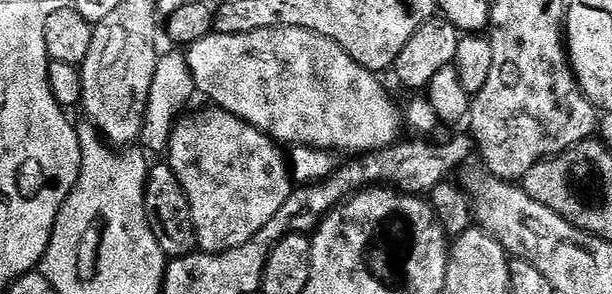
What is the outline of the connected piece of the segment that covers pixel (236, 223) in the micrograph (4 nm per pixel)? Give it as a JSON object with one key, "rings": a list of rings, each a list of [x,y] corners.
{"rings":[[[205,106],[198,112],[189,110],[178,119],[169,135],[167,163],[169,169],[179,178],[179,186],[191,202],[191,218],[197,231],[197,246],[203,252],[226,252],[235,246],[243,246],[279,211],[293,192],[295,181],[291,175],[291,164],[281,151],[282,145],[259,131],[235,114],[216,106]]]}

